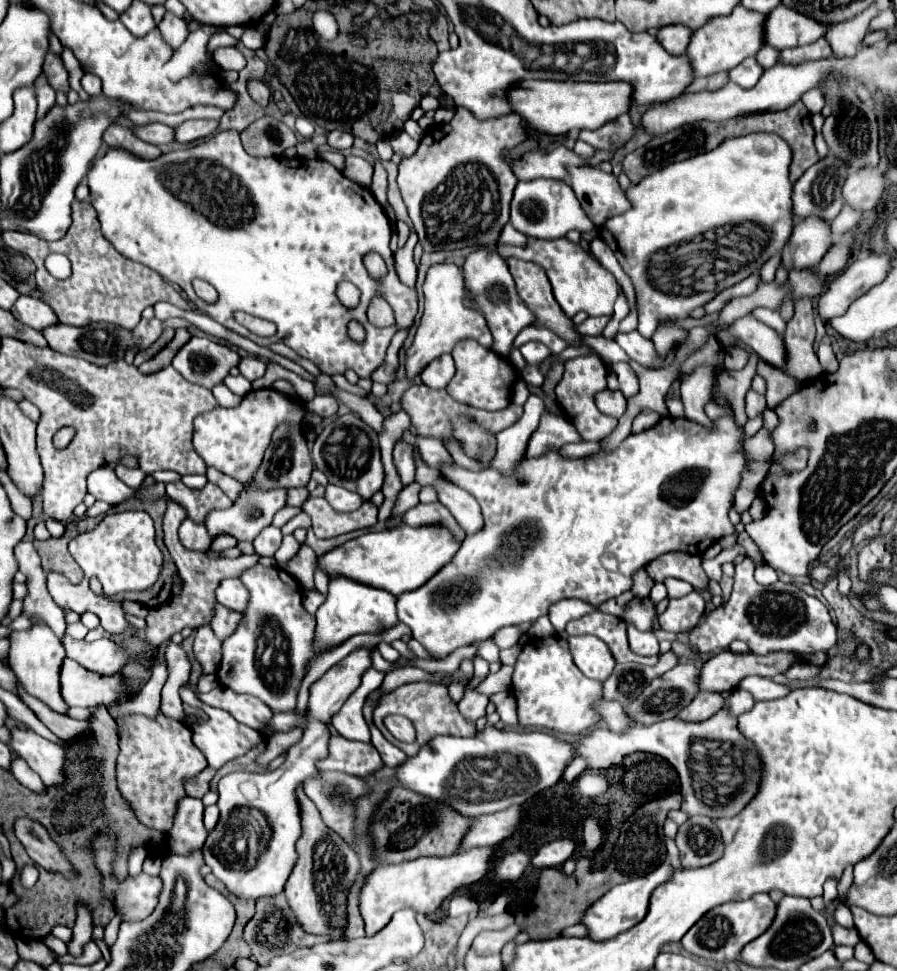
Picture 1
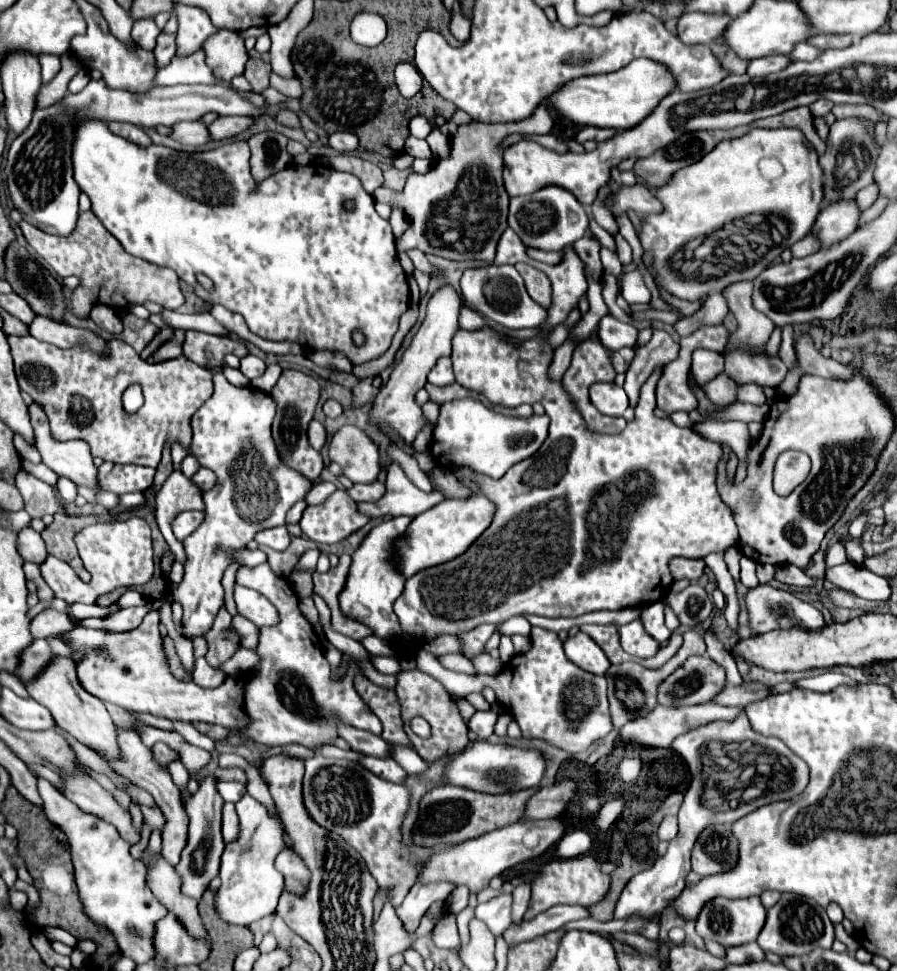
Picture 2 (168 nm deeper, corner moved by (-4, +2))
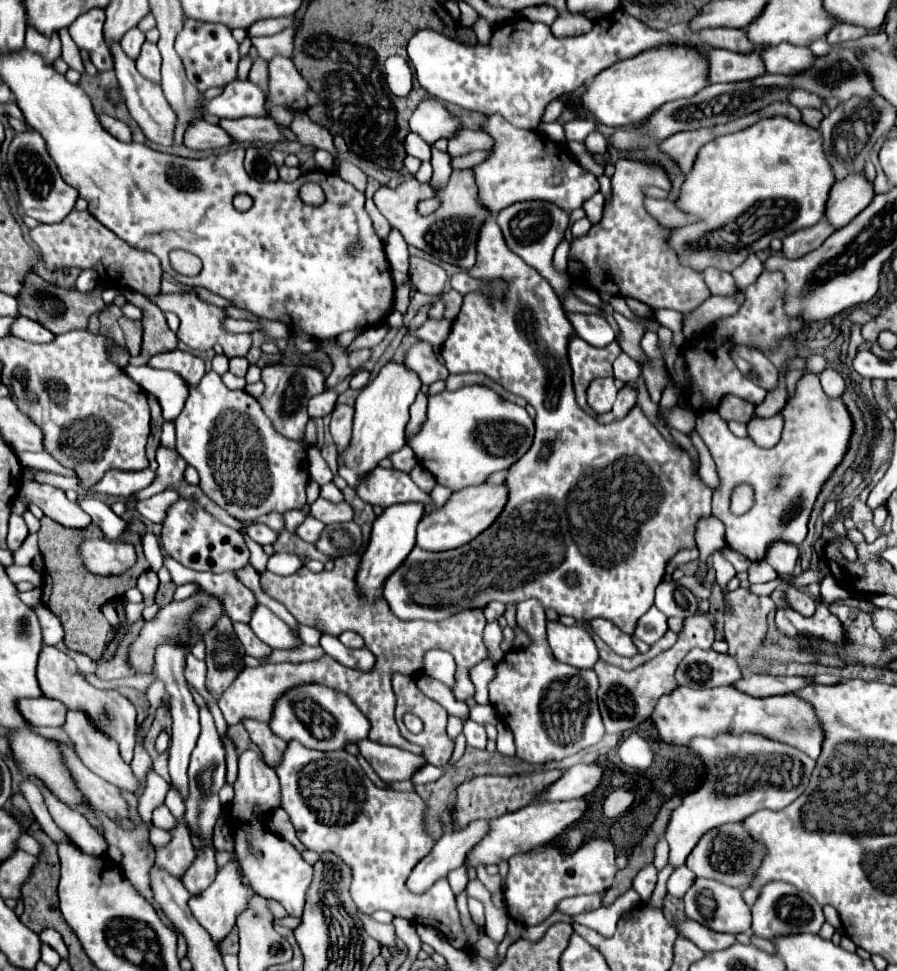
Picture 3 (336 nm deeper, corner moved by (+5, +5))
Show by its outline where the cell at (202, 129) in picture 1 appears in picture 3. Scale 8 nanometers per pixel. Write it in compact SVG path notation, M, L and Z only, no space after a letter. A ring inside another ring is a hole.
M244 117L244 119L220 119L218 123L234 141L282 141L276 121L272 117Z

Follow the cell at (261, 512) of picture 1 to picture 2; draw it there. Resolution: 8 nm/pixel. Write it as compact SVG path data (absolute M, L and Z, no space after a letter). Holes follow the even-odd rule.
M217 372L213 382L215 392L191 418L193 438L189 454L203 468L217 474L217 486L203 492L207 506L205 520L195 534L183 540L187 556L185 576L173 592L173 600L183 606L181 632L187 640L205 636L219 608L225 604L221 578L229 566L229 550L245 548L259 530L285 524L287 510L295 502L305 500L311 490L311 482L301 472L287 472L287 466L279 466L279 454L271 438L271 422L275 418L273 398L251 386L237 388L229 384L223 372ZM215 544L223 544L227 554L213 552Z

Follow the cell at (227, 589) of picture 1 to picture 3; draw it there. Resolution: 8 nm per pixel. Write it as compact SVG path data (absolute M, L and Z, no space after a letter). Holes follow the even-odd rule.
M256 605L252 609L250 627L270 647L292 649L302 643L298 637L294 637L290 627L284 621L280 621L272 611L268 611L268 607L264 605Z

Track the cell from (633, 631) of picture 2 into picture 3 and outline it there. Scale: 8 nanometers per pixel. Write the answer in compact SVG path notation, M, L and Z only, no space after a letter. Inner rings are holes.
M592 619L594 625L594 633L618 655L622 657L634 657L638 653L632 635L624 635L624 631L620 631L612 621L608 619Z

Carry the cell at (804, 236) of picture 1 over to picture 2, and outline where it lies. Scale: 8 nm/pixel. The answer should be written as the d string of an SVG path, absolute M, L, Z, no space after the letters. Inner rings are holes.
M855 198L843 200L843 202L841 200L829 202L819 212L817 222L811 232L815 236L819 236L823 246L831 246L831 244L845 240L849 234L853 234L857 230L859 216L861 216L861 210L859 210Z

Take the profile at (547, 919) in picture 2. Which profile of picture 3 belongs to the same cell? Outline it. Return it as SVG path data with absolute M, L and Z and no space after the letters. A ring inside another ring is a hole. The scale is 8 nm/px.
M594 893L594 895L578 895L578 897L570 897L570 899L562 899L556 907L558 913L564 915L578 915L578 913L586 913L592 909L598 909L602 903L602 893Z

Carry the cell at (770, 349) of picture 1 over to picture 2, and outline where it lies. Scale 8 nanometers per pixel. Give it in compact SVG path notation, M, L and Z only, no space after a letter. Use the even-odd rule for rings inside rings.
M735 282L723 290L727 306L739 322L739 330L729 338L729 348L759 348L769 340L775 328L773 322L765 318L765 314L755 310L751 294L753 282Z

